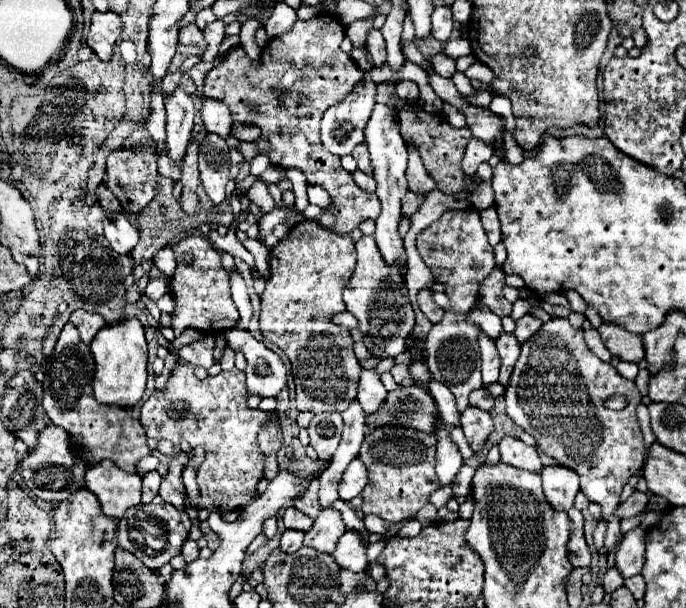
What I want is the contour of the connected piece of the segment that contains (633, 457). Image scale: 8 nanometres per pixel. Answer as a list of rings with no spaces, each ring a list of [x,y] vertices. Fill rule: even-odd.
[[[552,319],[544,323],[536,335],[532,335],[528,341],[522,343],[522,351],[514,365],[504,399],[506,399],[506,415],[536,439],[536,449],[552,457],[558,465],[576,471],[580,475],[580,491],[586,495],[586,499],[602,505],[602,521],[606,523],[608,531],[606,547],[612,549],[620,537],[618,529],[620,519],[614,513],[620,503],[622,487],[644,465],[644,441],[636,419],[636,407],[640,405],[642,395],[636,389],[634,381],[620,377],[610,363],[600,361],[586,347],[582,329],[574,329],[568,323],[568,319]],[[612,395],[628,397],[628,407],[622,411],[606,409],[604,401]]]

